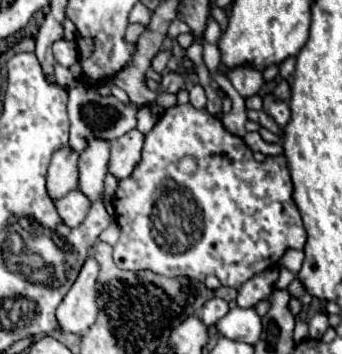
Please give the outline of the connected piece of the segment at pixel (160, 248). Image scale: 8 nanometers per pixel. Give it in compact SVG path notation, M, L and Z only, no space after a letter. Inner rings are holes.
M190 104L168 108L146 134L142 162L128 180L118 182L112 202L120 226L120 240L114 244L114 262L118 268L132 272L152 270L162 276L186 276L198 282L214 274L222 286L240 290L252 276L274 268L290 246L304 250L308 238L292 200L292 182L284 156L256 162L242 138L232 136L218 118Z

